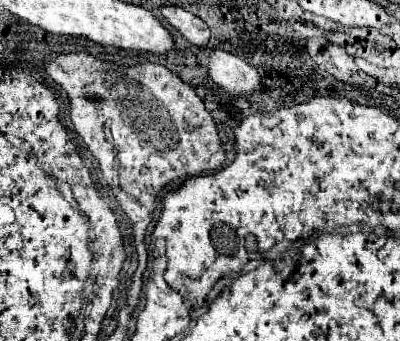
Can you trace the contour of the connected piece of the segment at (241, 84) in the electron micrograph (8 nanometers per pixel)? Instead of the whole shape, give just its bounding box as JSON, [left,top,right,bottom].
[207,49,261,95]

